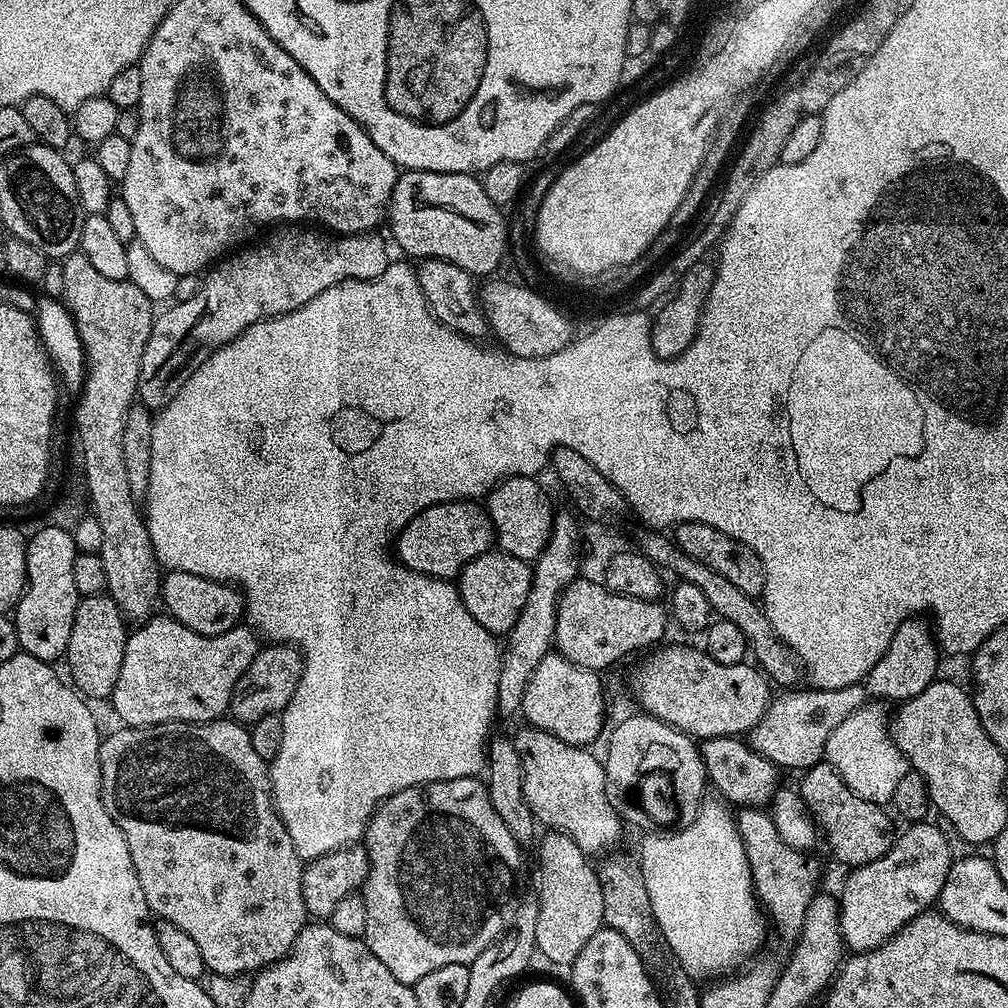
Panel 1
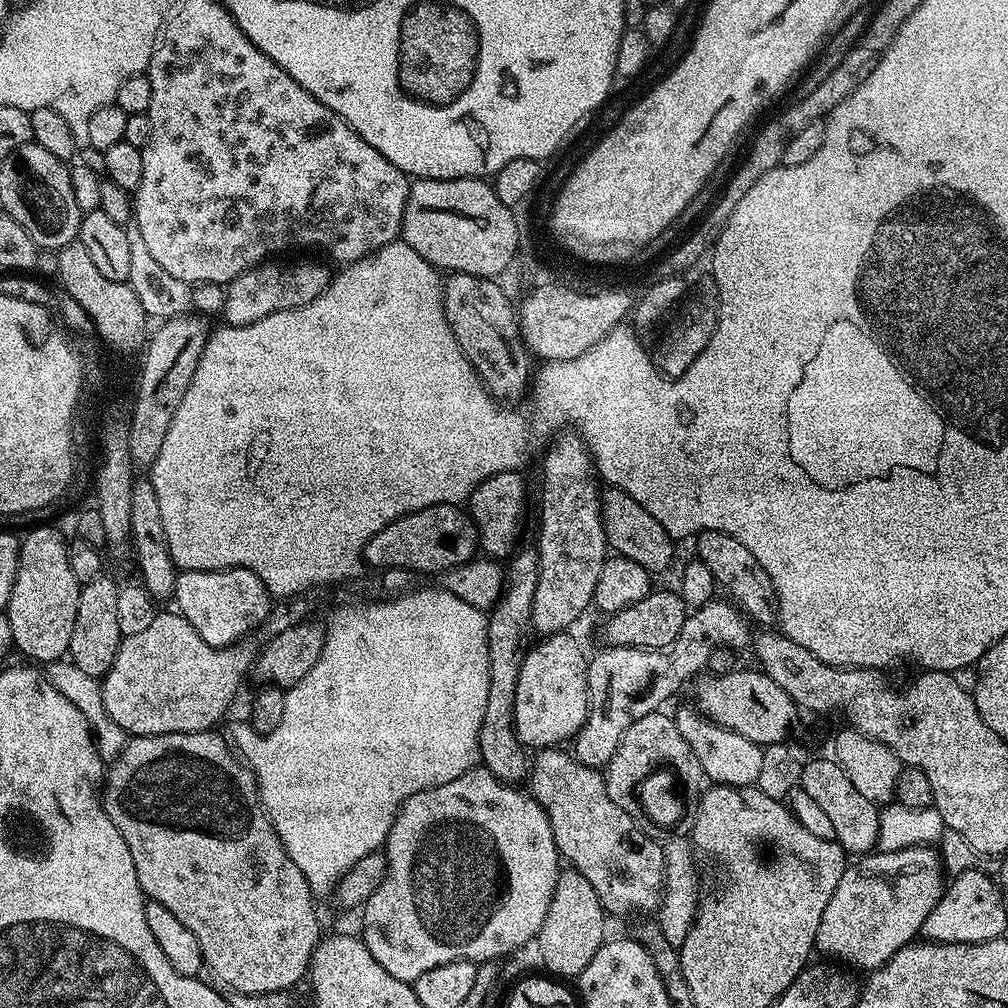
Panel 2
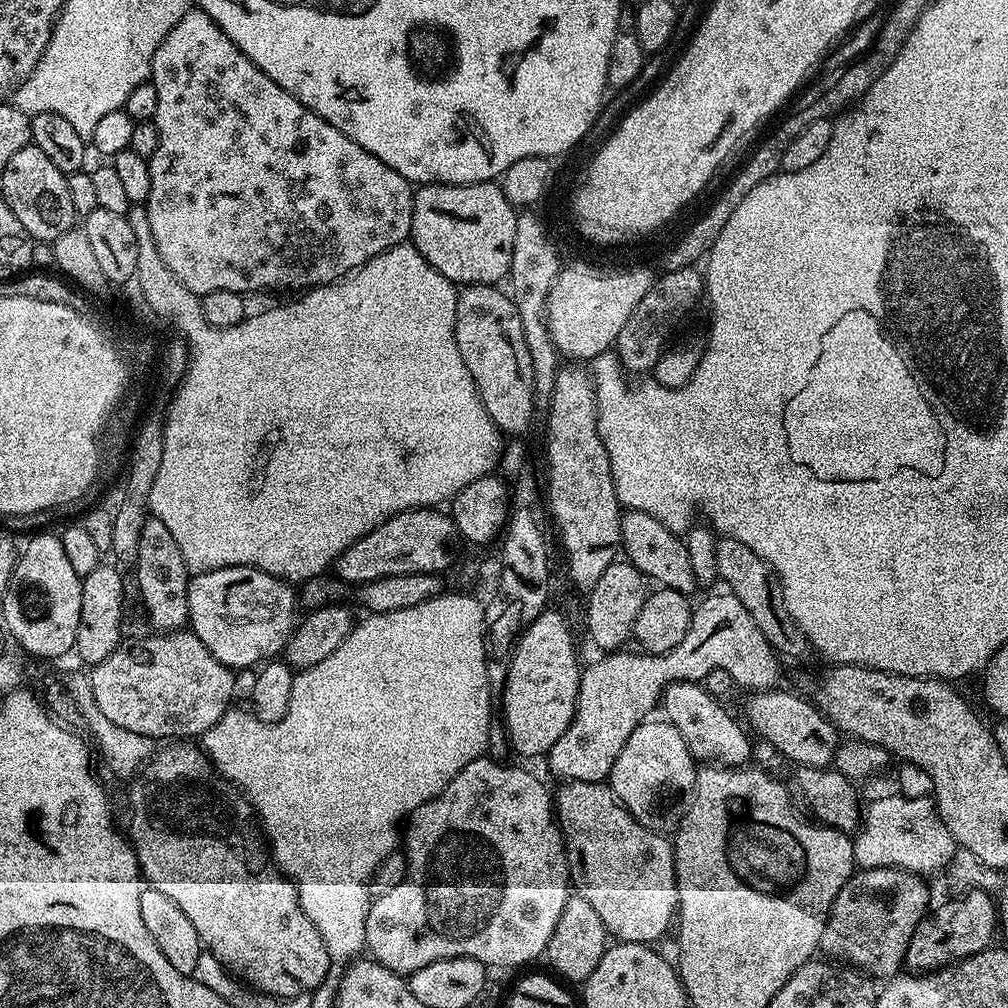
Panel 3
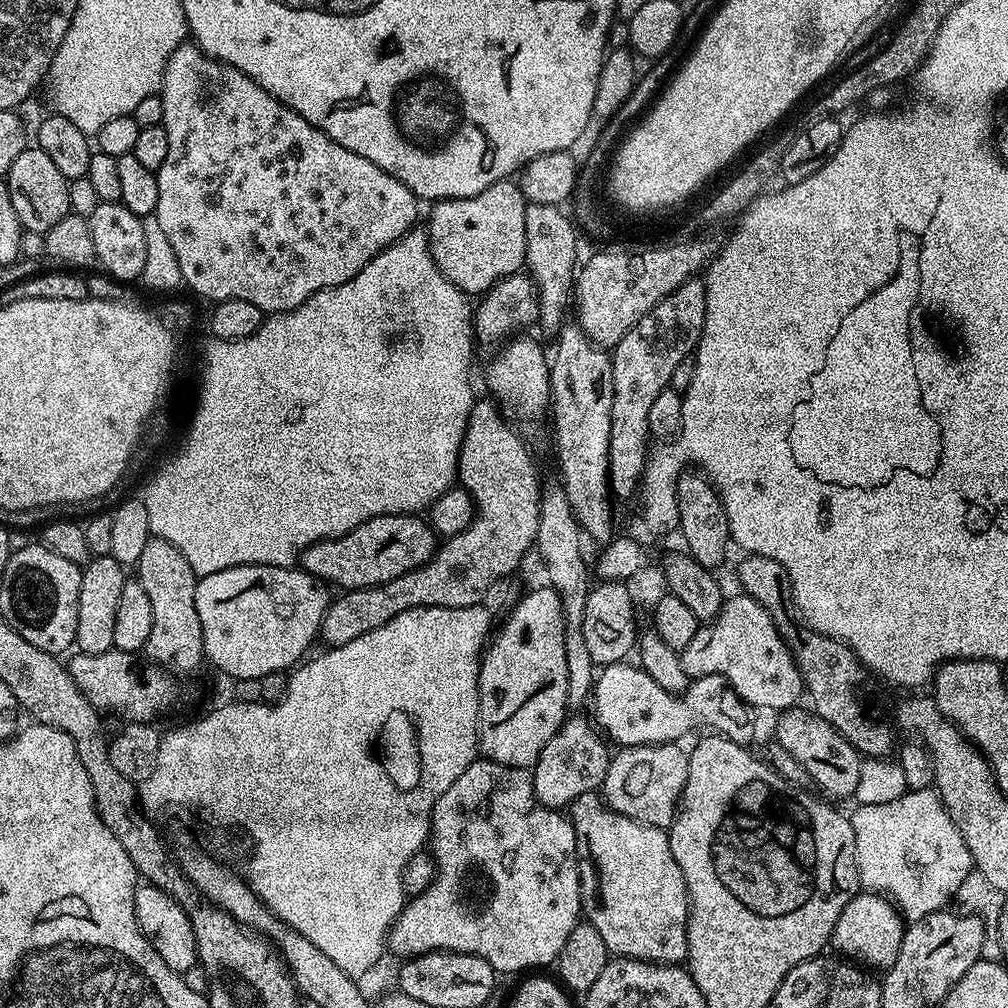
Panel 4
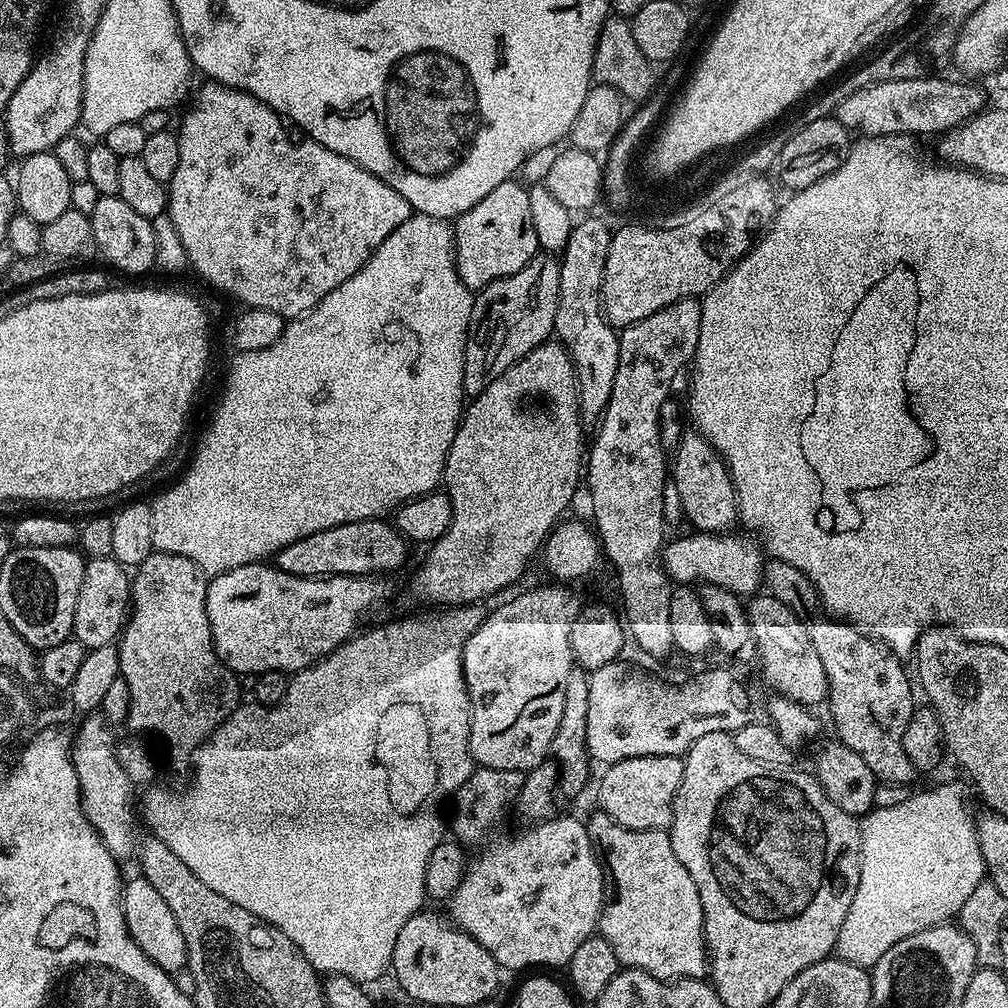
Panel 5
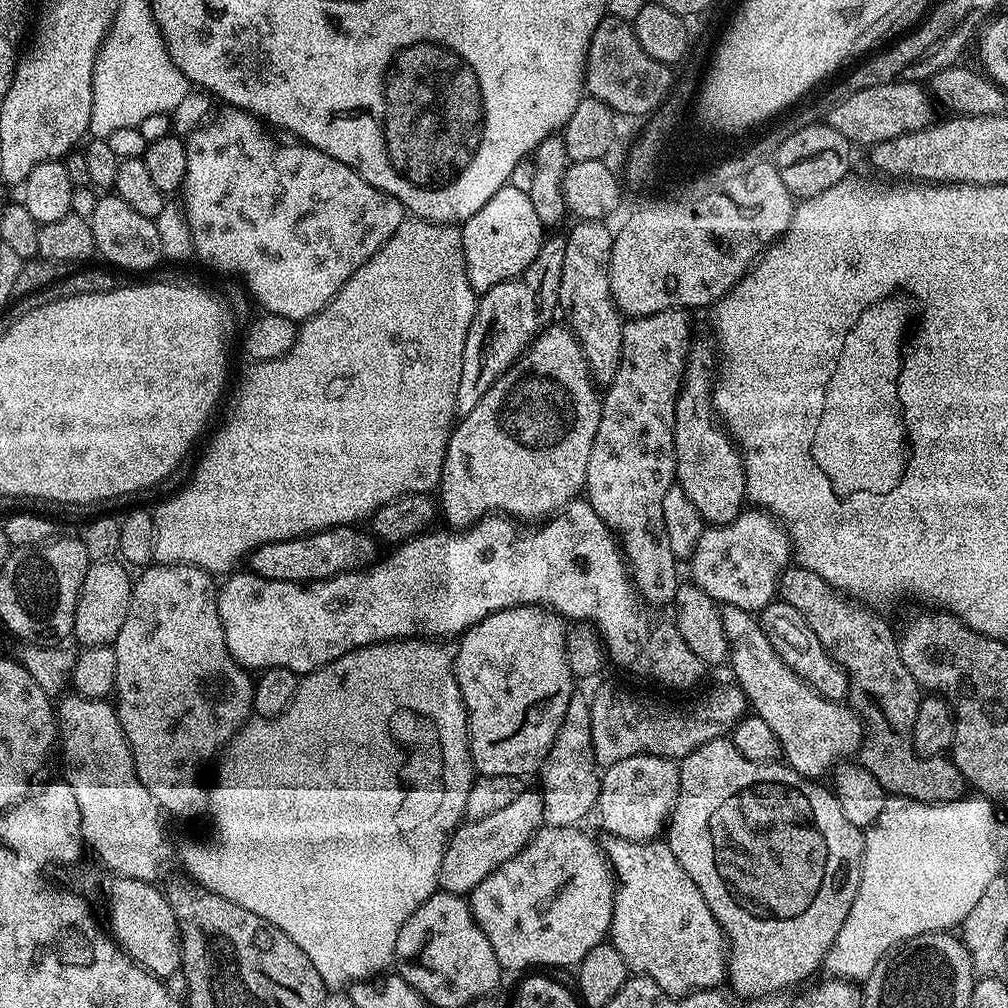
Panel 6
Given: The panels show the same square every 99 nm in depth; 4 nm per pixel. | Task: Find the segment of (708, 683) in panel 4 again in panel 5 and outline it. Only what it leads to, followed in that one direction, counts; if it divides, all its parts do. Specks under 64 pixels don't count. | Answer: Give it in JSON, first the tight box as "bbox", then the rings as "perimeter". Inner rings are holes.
{"bbox":[586,662,753,766],"perimeter":[[[617,662],[594,670],[588,677],[590,706],[586,710],[586,746],[588,755],[600,766],[617,764],[626,758],[639,756],[683,757],[690,745],[702,734],[736,733],[753,719],[752,700],[744,684],[728,668],[708,668],[681,684],[667,684],[632,664]]]}

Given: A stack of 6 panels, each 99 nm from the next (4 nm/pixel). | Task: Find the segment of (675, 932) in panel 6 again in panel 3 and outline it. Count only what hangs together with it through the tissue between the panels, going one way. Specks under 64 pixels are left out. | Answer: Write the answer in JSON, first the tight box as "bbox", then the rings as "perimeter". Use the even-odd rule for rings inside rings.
{"bbox":[554,780,678,945],"perimeter":[[[566,780],[559,785],[560,789],[554,792],[554,811],[560,826],[560,835],[564,837],[564,851],[568,858],[568,866],[573,877],[580,879],[582,894],[590,906],[598,913],[598,918],[602,918],[604,928],[608,931],[609,937],[626,944],[647,944],[655,945],[655,940],[660,940],[668,932],[668,927],[673,927],[674,917],[678,912],[678,901],[676,899],[676,857],[674,855],[673,845],[670,843],[667,835],[659,832],[651,832],[648,828],[643,828],[627,810],[622,807],[616,795],[612,793],[611,787],[607,783],[601,782],[578,782],[577,780]]]}

